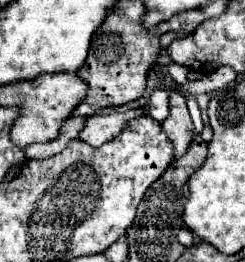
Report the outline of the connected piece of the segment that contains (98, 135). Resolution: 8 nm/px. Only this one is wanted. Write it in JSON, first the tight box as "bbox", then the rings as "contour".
{"bbox":[79,107,149,148],"contour":[[[143,107],[127,110],[127,112],[115,112],[115,114],[93,114],[85,120],[83,130],[79,132],[79,140],[91,144],[93,148],[103,146],[107,140],[115,138],[121,128],[125,128],[133,118],[149,114]]]}

